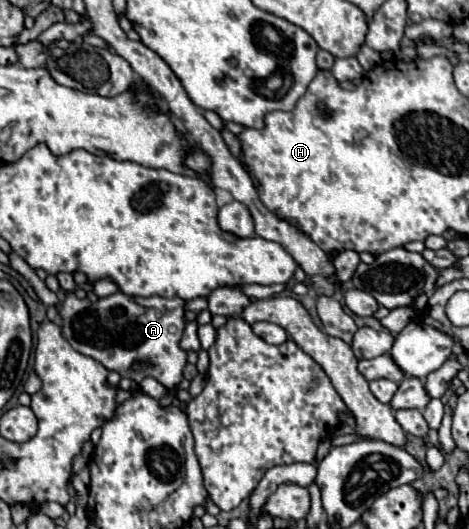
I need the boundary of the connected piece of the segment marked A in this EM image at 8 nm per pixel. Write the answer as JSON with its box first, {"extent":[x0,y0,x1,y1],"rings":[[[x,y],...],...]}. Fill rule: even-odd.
{"extent":[59,293,187,391],"rings":[[[67,293],[59,311],[63,337],[73,349],[93,357],[109,371],[117,371],[135,383],[145,377],[155,377],[169,391],[175,391],[183,381],[183,367],[187,363],[187,353],[179,347],[179,339],[185,329],[185,301],[179,297],[153,297],[149,303],[151,305],[143,307],[133,297],[123,293],[115,293],[91,303],[89,299],[77,299],[75,293]],[[137,363],[143,367],[133,369]]]}

